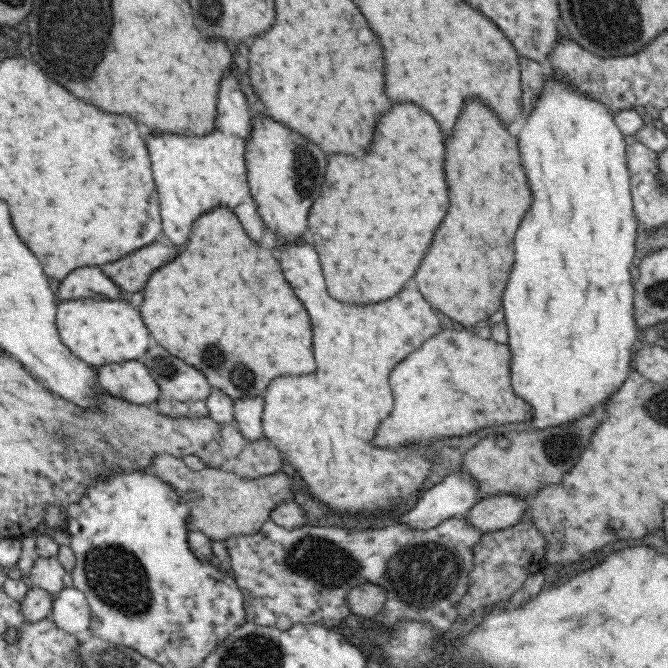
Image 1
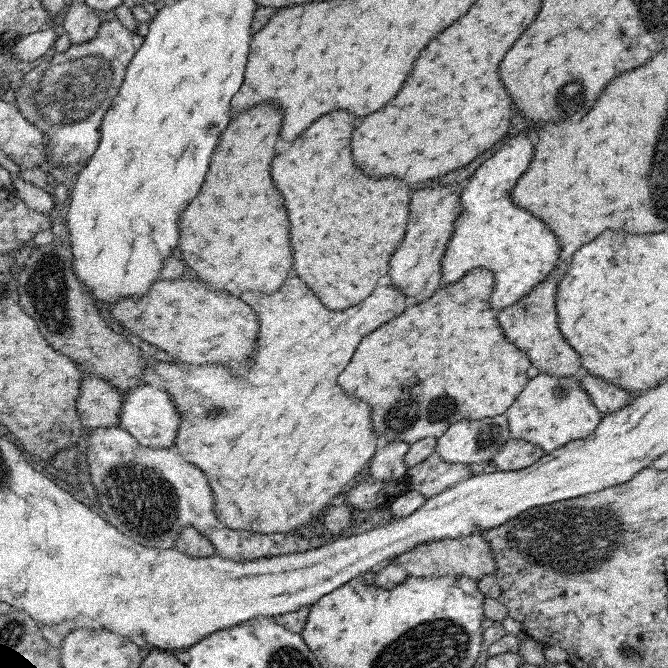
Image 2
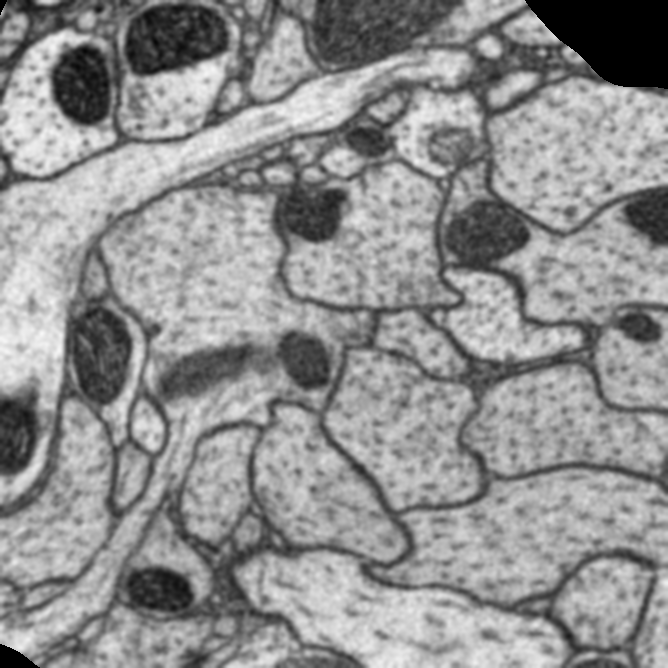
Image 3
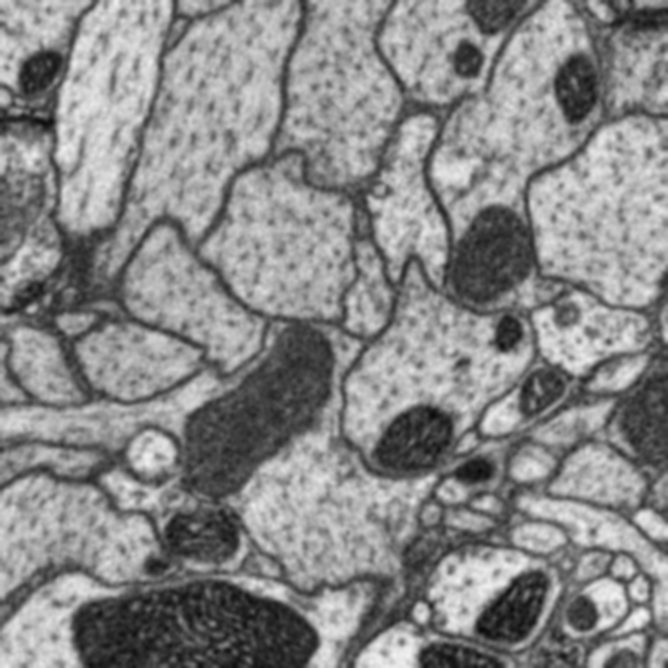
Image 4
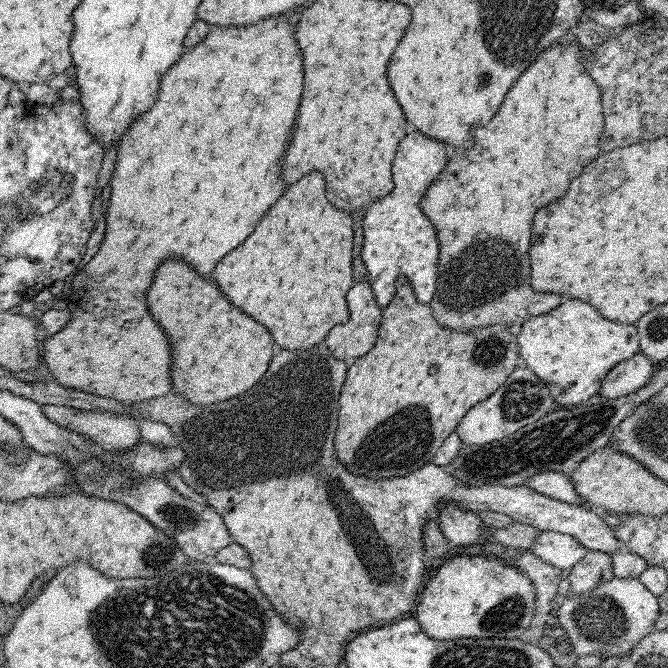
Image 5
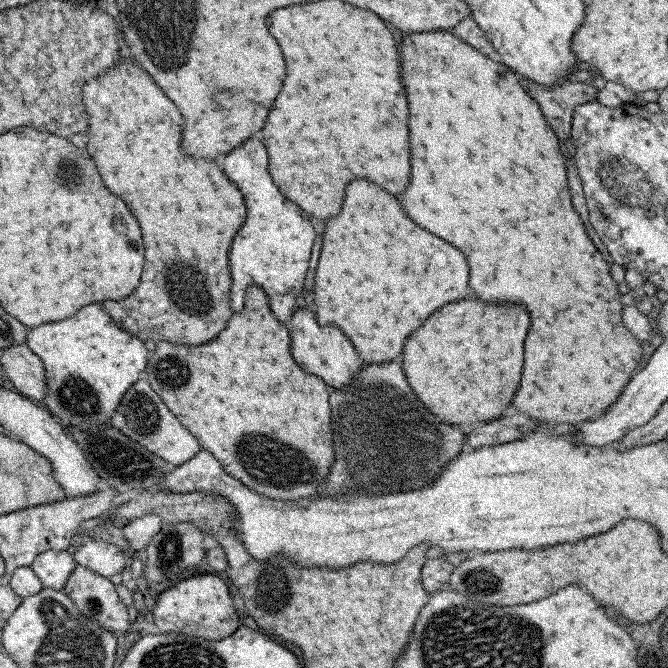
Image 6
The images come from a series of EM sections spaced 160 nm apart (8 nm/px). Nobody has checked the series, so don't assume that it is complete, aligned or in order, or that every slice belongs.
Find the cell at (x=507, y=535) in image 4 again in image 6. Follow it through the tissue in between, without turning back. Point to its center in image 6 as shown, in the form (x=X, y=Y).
(x=99, y=556)

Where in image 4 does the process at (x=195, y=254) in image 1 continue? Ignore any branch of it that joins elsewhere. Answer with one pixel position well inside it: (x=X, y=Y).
(x=422, y=386)

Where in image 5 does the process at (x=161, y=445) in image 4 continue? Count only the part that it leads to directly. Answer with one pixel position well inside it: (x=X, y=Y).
(x=118, y=434)

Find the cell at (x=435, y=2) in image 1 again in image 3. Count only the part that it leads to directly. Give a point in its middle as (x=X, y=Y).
(x=513, y=540)

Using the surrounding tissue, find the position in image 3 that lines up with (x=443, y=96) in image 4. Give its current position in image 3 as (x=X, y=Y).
(x=586, y=325)

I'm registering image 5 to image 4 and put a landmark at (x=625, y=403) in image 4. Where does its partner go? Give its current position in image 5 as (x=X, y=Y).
(x=605, y=415)

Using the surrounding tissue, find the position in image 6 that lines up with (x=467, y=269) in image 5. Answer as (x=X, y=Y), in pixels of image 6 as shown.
(x=195, y=267)

